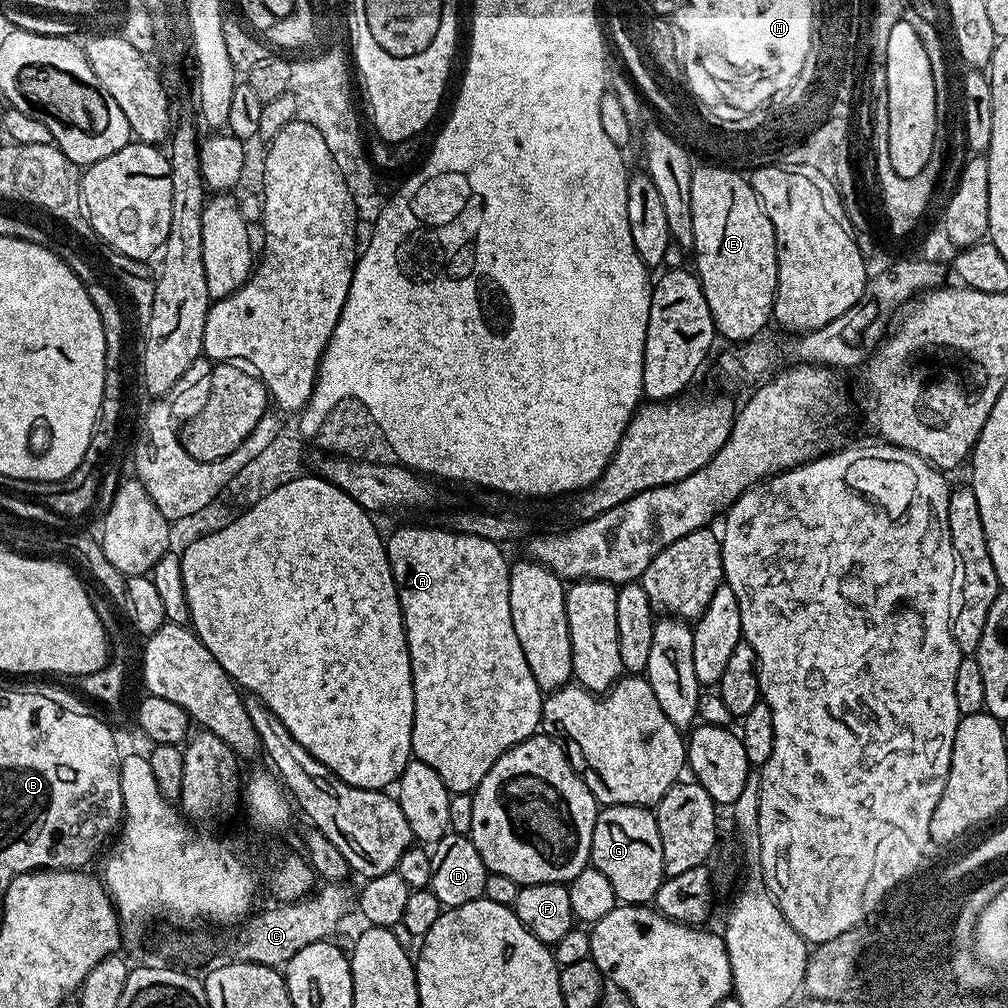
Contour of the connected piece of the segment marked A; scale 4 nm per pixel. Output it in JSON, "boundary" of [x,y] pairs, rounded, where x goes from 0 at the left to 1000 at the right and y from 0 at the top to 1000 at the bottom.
{"boundary":[[[397,524],[383,536],[385,557],[389,572],[393,578],[393,588],[397,594],[397,607],[401,611],[401,628],[407,649],[409,662],[409,680],[411,681],[411,720],[409,721],[409,748],[412,753],[423,756],[427,764],[435,767],[435,772],[443,780],[445,787],[471,786],[482,772],[486,760],[494,756],[498,748],[502,748],[509,740],[533,729],[537,721],[536,709],[540,706],[541,691],[536,686],[534,677],[530,677],[530,669],[526,669],[526,661],[522,657],[522,649],[518,649],[518,641],[514,637],[514,629],[510,629],[510,617],[506,609],[506,556],[500,553],[500,544],[488,536],[474,534],[470,530],[458,530],[444,524]]]}

